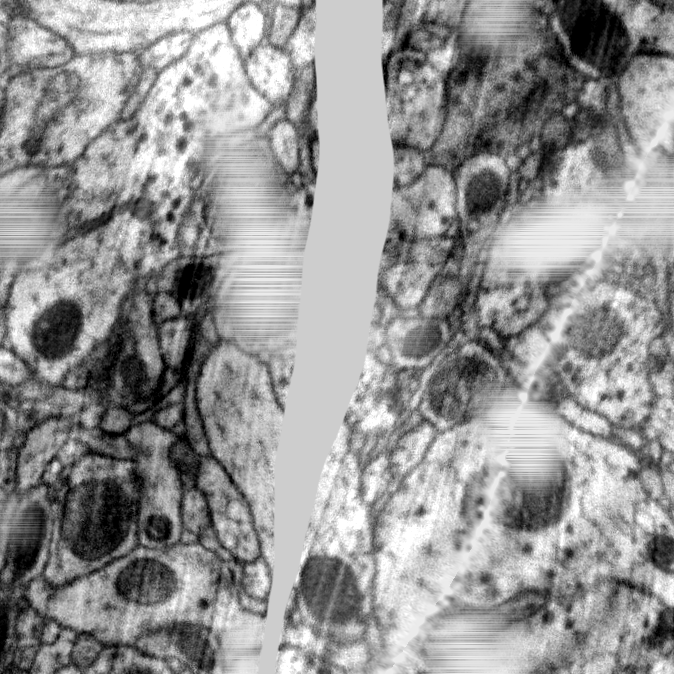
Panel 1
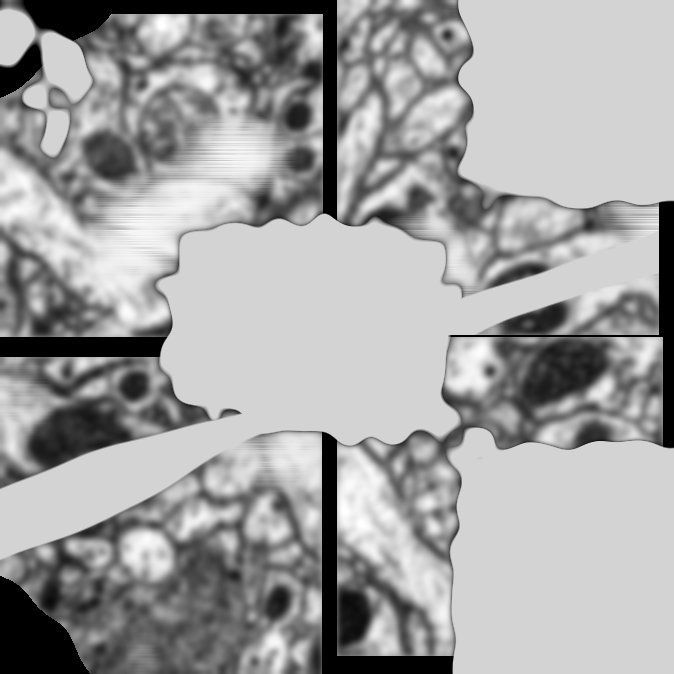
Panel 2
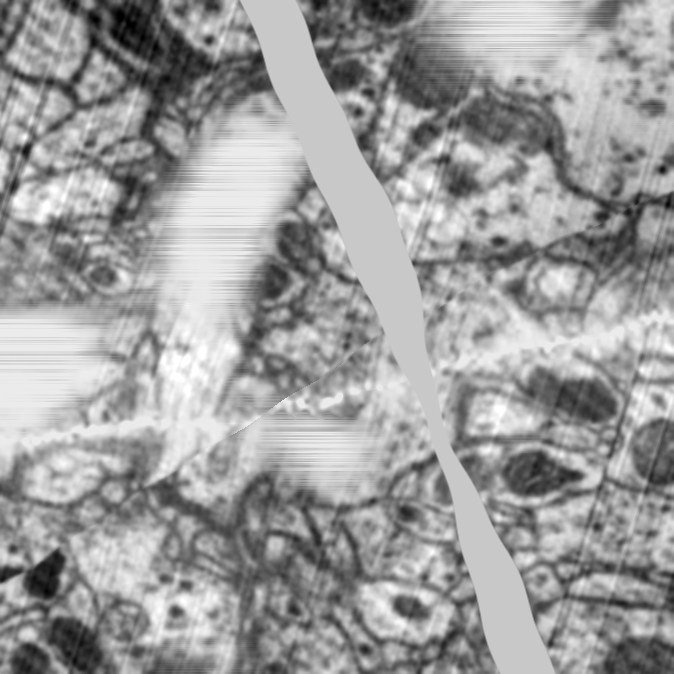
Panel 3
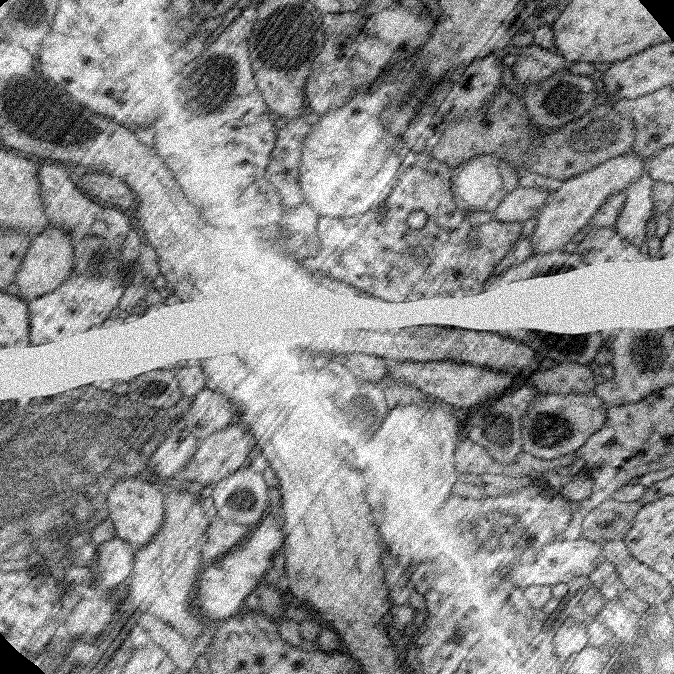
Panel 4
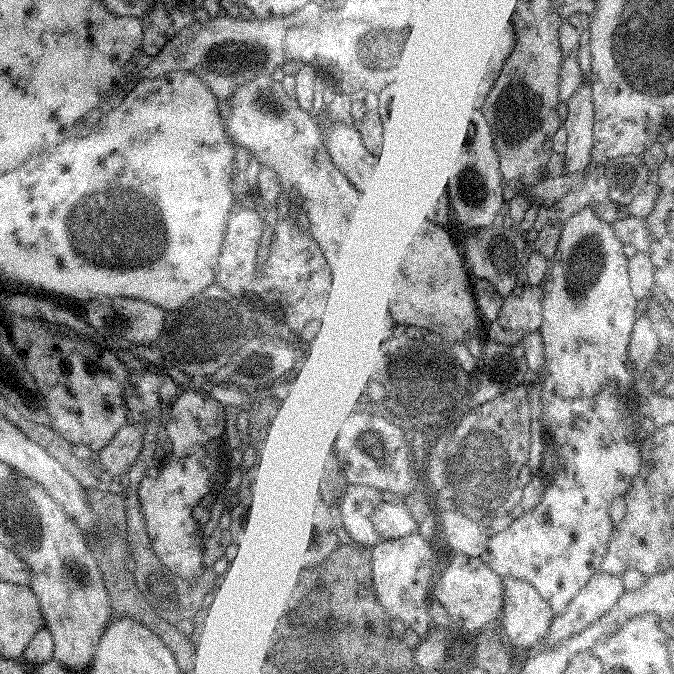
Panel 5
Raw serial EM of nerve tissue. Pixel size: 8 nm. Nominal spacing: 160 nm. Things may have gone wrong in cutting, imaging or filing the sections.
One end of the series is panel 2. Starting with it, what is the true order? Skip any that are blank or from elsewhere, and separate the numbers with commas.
2, 4, 3, 5, 1

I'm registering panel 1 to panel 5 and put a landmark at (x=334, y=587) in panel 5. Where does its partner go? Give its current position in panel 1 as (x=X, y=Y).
(x=475, y=133)

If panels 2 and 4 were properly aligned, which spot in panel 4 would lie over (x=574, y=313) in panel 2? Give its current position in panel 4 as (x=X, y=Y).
(x=430, y=81)

